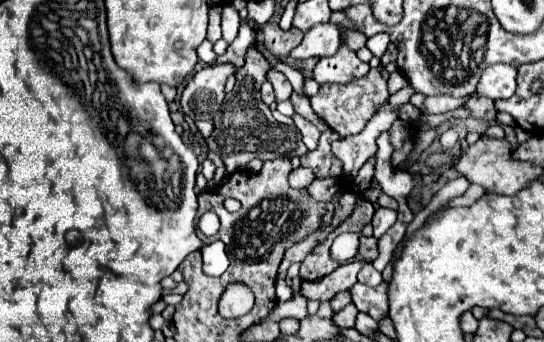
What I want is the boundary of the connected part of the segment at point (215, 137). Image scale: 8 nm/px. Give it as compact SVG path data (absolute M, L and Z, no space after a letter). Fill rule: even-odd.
M256 43L248 47L246 65L242 71L236 73L234 89L224 97L220 111L214 115L214 131L208 145L222 155L228 173L240 171L250 159L274 159L274 157L302 157L306 147L302 143L302 135L296 127L284 127L274 121L270 107L260 99L260 87L266 81L266 73L270 71L270 63L264 55L256 49ZM234 153L248 153L248 155L234 155Z

